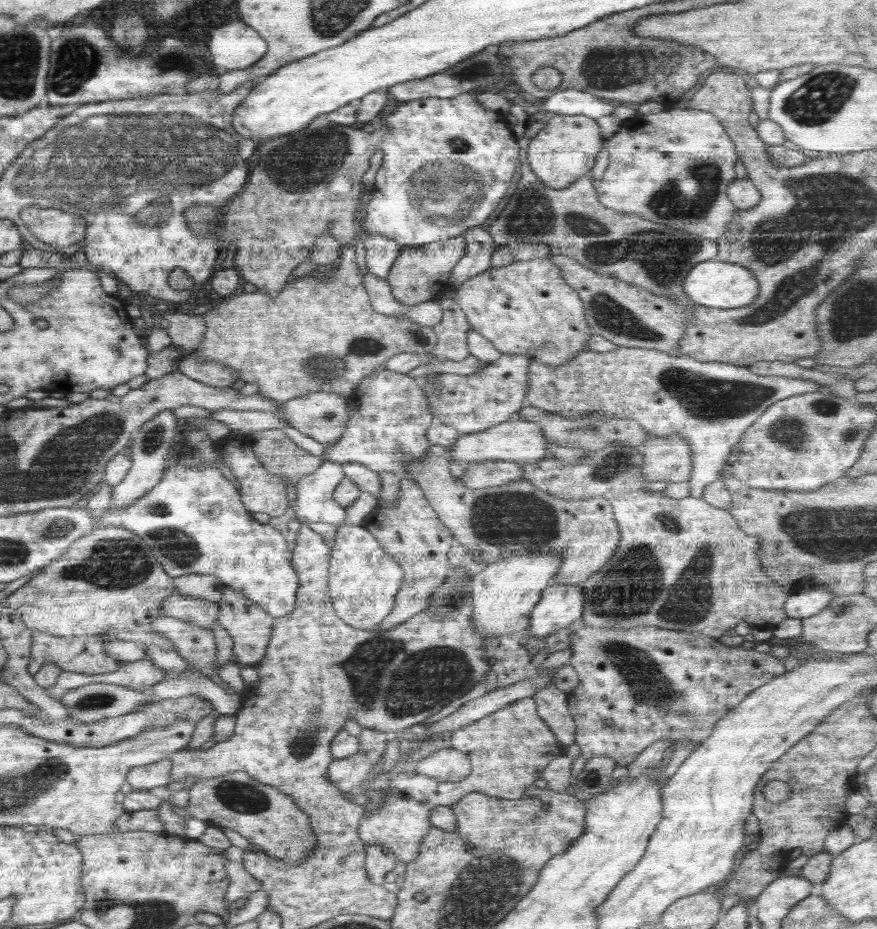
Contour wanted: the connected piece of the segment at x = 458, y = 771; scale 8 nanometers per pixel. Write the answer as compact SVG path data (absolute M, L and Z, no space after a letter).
M448 748L438 750L428 758L422 758L416 764L418 775L442 782L458 782L466 778L471 771L471 762L462 750Z

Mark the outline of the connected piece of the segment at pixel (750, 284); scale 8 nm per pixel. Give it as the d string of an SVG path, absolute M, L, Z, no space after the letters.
M706 260L690 270L682 284L687 298L700 306L715 309L738 308L750 304L758 294L759 284L754 273L737 263Z

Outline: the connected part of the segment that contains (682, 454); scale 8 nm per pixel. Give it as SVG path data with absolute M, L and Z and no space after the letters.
M647 432L647 438L642 446L642 474L644 479L650 482L686 482L690 478L690 447L684 444L680 436L657 436Z

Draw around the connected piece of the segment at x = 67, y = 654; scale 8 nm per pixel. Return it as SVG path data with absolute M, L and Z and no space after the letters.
M33 630L33 638L31 661L27 668L28 672L32 674L32 677L46 663L56 663L64 671L81 672L92 676L96 673L116 671L122 664L120 660L114 660L112 656L109 656L108 651L106 651L105 642L99 635L80 636L76 639L70 639Z

